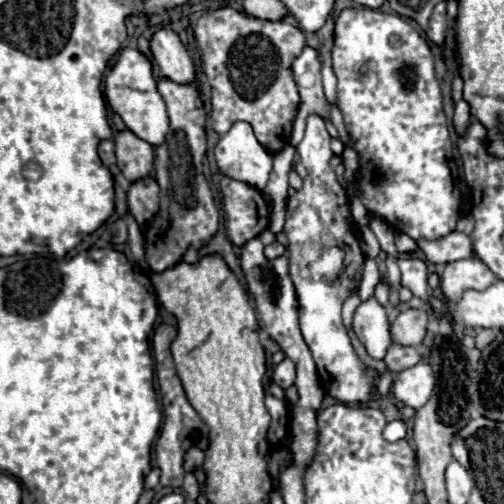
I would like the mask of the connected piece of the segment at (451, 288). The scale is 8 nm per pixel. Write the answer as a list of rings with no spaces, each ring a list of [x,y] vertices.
[[[477,256],[463,258],[457,262],[449,262],[441,274],[441,290],[449,302],[461,300],[465,290],[485,290],[497,278],[489,272],[489,266],[481,262]]]

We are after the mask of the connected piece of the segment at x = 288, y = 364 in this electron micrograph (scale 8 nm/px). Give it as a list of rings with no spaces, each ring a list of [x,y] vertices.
[[[285,358],[281,364],[275,366],[275,370],[273,370],[273,380],[275,380],[283,390],[289,388],[289,386],[295,382],[295,364],[293,364],[289,358]]]

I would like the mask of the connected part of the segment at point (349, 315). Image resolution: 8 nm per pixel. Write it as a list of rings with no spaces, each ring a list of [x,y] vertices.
[[[351,294],[345,302],[343,302],[343,324],[349,328],[351,326],[351,320],[353,320],[353,312],[357,308],[357,304],[361,304],[359,296],[357,294]]]

